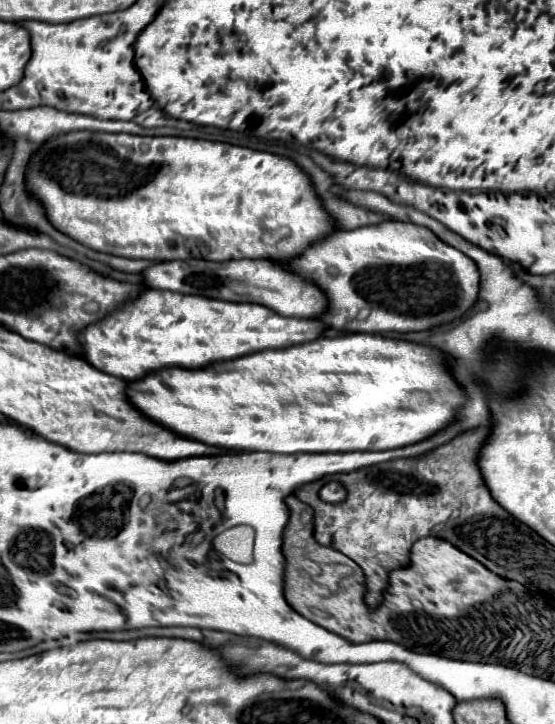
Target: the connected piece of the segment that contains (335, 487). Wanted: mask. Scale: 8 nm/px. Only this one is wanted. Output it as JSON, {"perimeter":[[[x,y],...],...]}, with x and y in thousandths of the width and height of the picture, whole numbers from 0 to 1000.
{"perimeter":[[[609,666],[587,669],[587,671],[580,674],[580,680],[577,680],[577,688],[595,691],[595,693],[609,693],[609,691],[616,691],[620,685],[623,685],[623,680],[620,680],[620,674],[616,674]]]}

